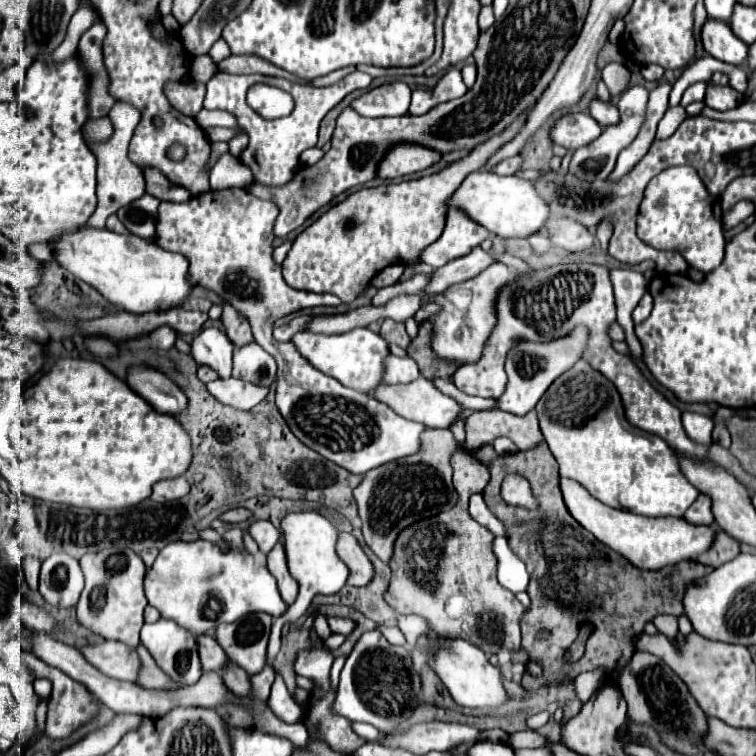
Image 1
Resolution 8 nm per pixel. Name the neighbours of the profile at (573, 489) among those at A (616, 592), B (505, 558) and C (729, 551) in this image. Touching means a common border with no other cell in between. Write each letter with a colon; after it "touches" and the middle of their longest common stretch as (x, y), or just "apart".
A: touches (609, 546)
B: apart
C: touches (709, 544)

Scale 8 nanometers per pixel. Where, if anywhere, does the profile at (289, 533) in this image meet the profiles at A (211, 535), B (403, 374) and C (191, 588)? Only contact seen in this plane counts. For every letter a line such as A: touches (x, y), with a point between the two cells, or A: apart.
A: apart
B: apart
C: touches (283, 614)

